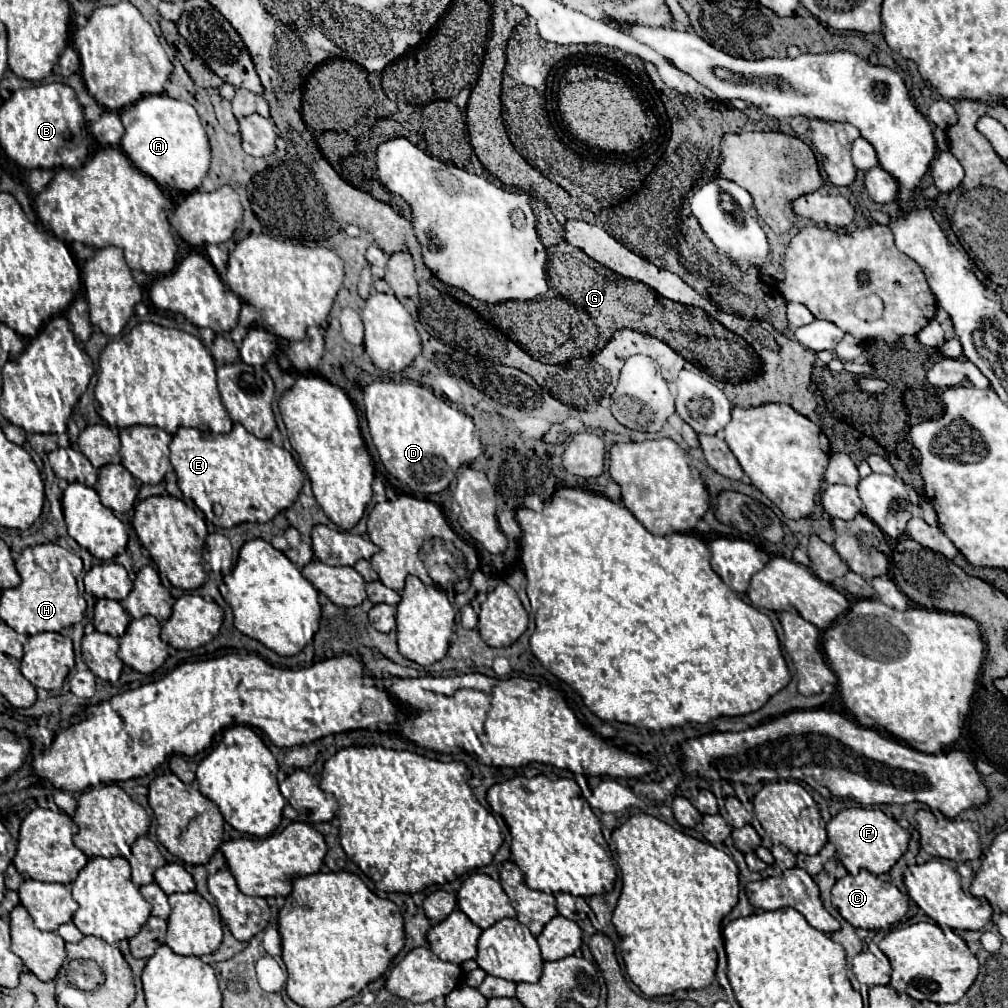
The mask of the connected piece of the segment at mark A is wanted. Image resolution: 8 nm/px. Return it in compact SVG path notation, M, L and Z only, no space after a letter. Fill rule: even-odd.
M146 95L140 101L136 101L134 105L126 107L120 113L120 119L126 129L126 133L122 137L122 151L132 159L132 163L142 173L152 177L160 185L168 185L168 187L174 187L174 189L180 189L186 193L192 193L200 187L200 183L210 167L210 145L206 139L206 131L200 123L200 117L190 103L172 99L168 95Z

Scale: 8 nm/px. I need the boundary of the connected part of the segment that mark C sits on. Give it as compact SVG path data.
M860 869L858 875L846 875L836 881L832 887L832 905L850 925L860 929L888 929L908 911L908 899L896 889L896 885L880 881L866 869Z

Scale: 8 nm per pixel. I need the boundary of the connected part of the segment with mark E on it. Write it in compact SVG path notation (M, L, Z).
M240 423L226 435L180 429L170 443L170 461L178 475L178 487L192 499L210 523L230 529L240 523L266 523L288 509L304 483L304 475L294 457L276 447L270 439L258 439Z

